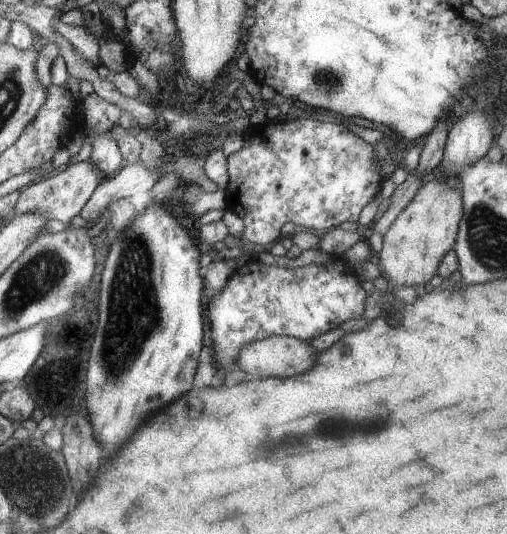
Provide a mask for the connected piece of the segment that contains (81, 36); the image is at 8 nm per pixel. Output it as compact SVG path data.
M58 20L53 28L59 31L78 53L93 62L95 66L101 64L99 38L96 38L88 29L84 26L73 27L67 25L61 20Z

